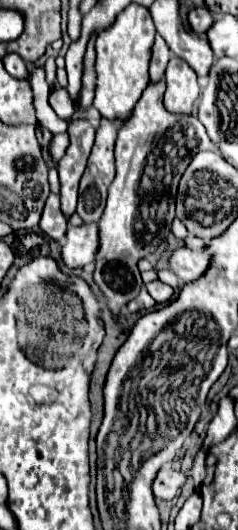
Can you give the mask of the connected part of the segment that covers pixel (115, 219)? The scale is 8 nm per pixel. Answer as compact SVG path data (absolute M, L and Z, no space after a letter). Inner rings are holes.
M165 80L150 82L134 108L134 116L122 124L116 140L116 178L108 188L108 204L98 222L100 246L96 252L94 282L106 296L110 314L118 320L120 308L134 300L144 282L138 260L154 254L170 234L178 180L200 150L212 150L212 140L196 116L174 116L166 112L162 96Z

